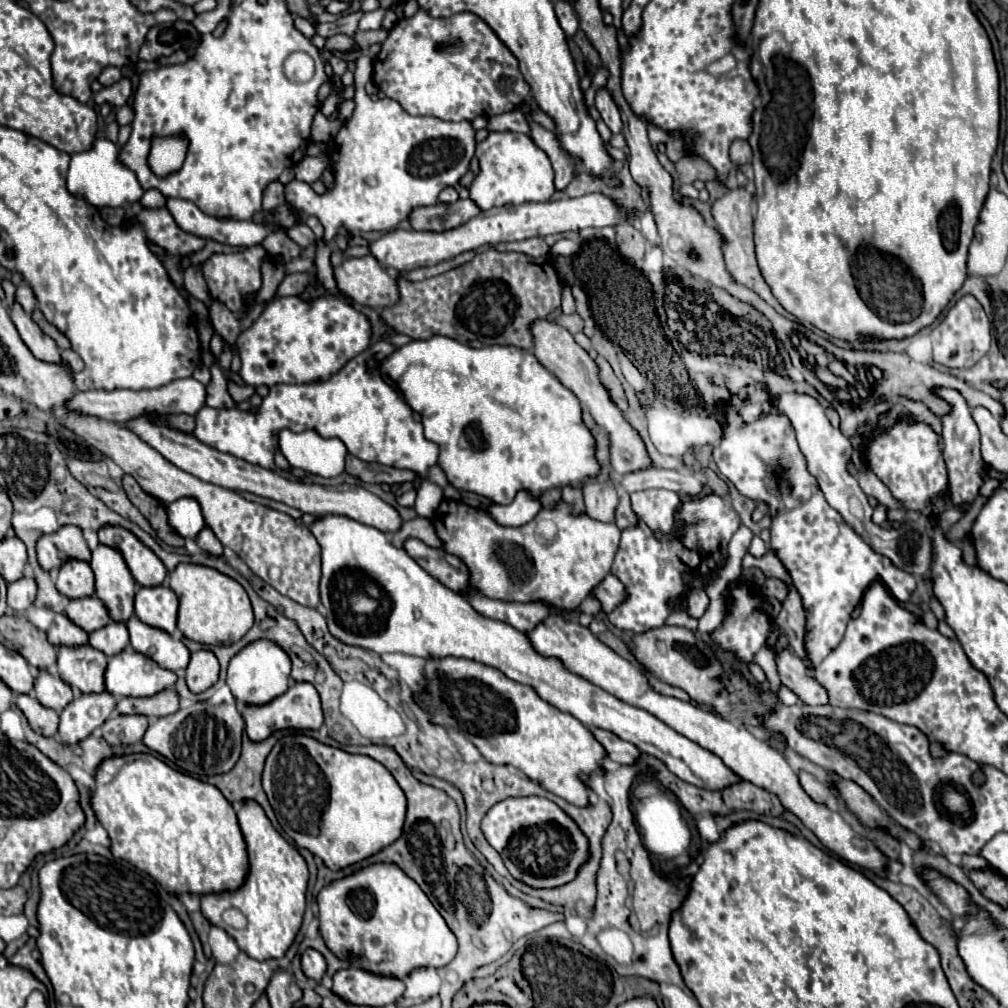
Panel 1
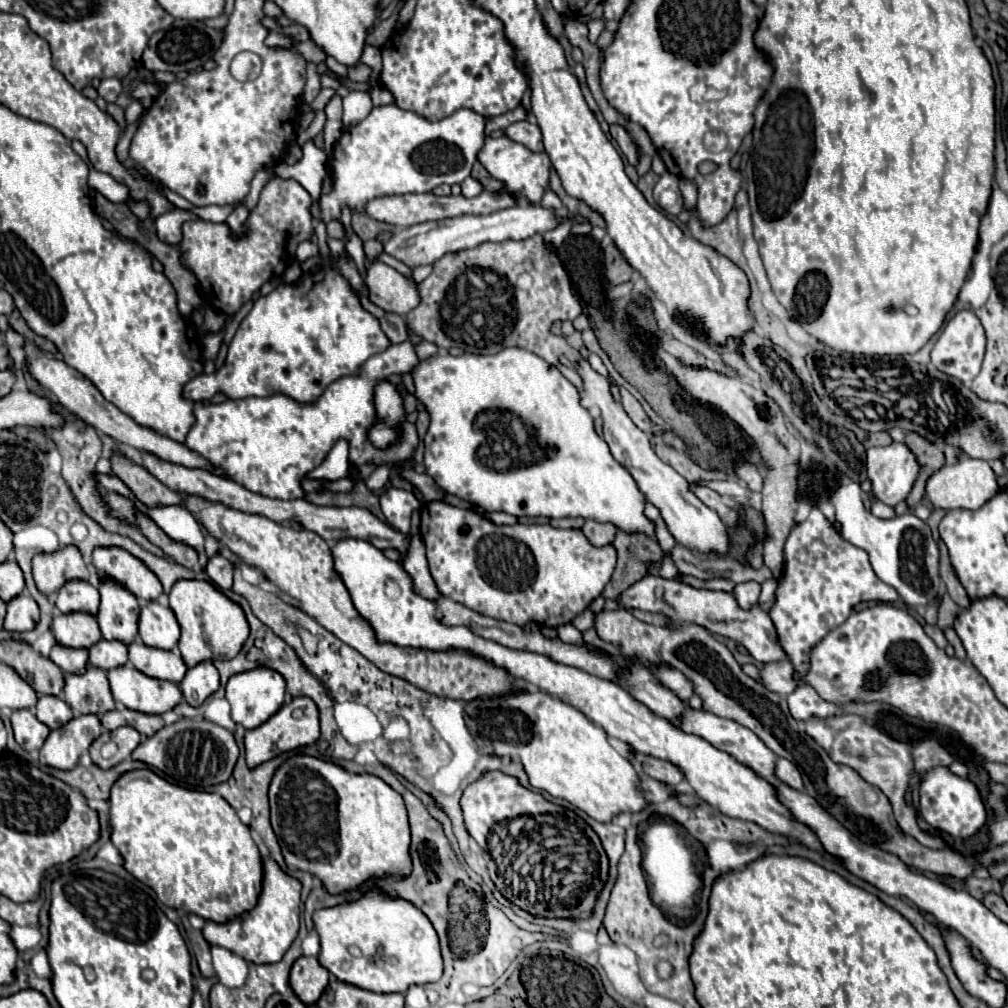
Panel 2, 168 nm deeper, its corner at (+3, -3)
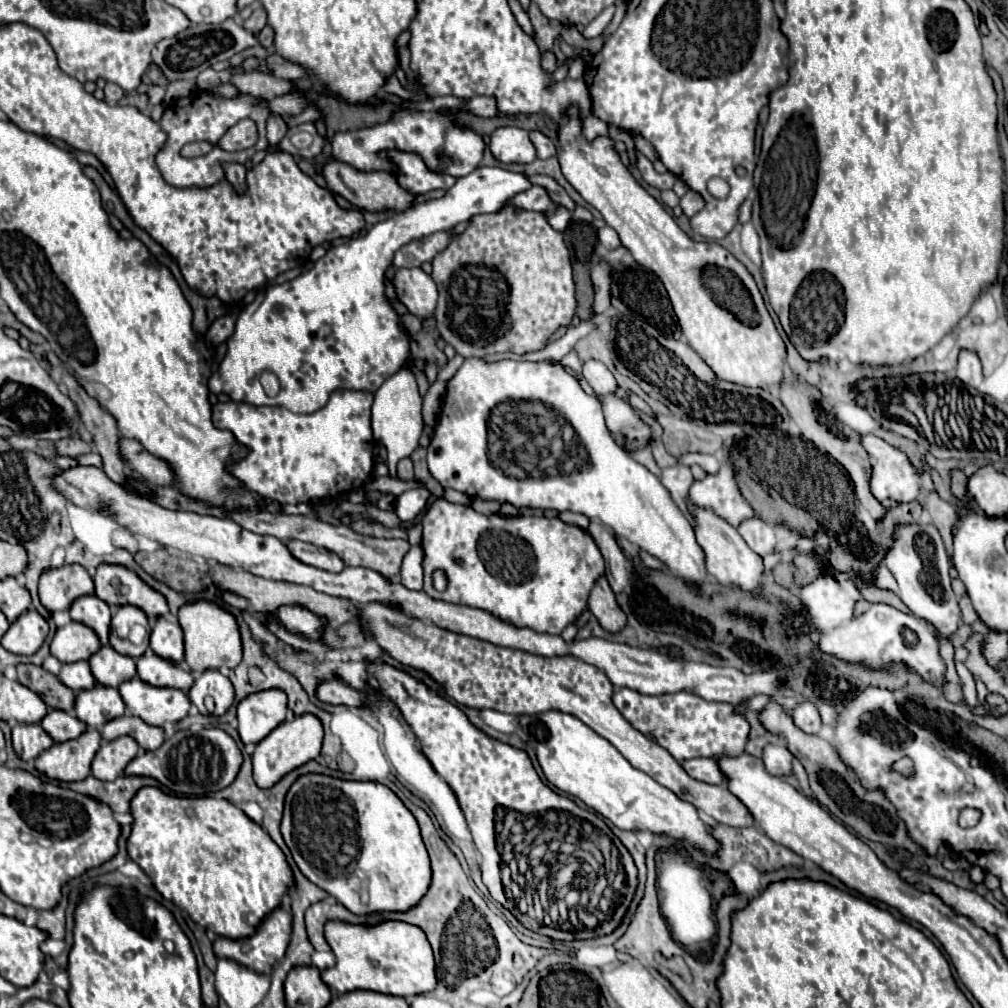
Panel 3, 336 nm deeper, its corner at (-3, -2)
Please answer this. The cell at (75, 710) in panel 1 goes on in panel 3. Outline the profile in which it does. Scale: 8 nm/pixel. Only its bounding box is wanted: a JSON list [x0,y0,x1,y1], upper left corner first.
[34,731,100,783]

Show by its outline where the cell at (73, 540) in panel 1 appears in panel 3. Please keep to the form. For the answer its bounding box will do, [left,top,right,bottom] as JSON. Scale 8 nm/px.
[40,565,94,611]

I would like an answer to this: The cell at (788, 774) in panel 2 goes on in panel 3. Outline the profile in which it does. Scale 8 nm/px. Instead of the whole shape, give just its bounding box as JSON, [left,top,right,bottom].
[762,745,792,775]

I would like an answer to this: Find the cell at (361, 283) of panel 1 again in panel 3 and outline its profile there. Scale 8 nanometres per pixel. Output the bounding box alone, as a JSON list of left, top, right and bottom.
[394,269,438,319]

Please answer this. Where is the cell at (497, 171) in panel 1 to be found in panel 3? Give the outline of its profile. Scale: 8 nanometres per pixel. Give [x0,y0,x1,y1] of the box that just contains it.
[490,127,536,163]

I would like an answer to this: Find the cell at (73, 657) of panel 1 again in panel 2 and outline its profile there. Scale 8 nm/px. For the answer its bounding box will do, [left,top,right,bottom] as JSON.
[64,666,114,714]

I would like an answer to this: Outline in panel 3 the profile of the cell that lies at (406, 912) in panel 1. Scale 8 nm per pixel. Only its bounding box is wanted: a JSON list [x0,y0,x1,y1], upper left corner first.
[322,921,438,997]

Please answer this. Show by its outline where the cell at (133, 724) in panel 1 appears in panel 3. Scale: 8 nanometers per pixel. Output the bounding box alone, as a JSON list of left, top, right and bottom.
[92,739,138,781]

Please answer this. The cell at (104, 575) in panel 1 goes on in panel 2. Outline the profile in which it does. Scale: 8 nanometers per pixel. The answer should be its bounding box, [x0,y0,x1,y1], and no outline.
[96,576,138,644]

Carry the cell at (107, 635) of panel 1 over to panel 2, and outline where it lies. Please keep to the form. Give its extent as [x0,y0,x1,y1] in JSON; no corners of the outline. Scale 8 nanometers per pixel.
[90,640,128,668]

